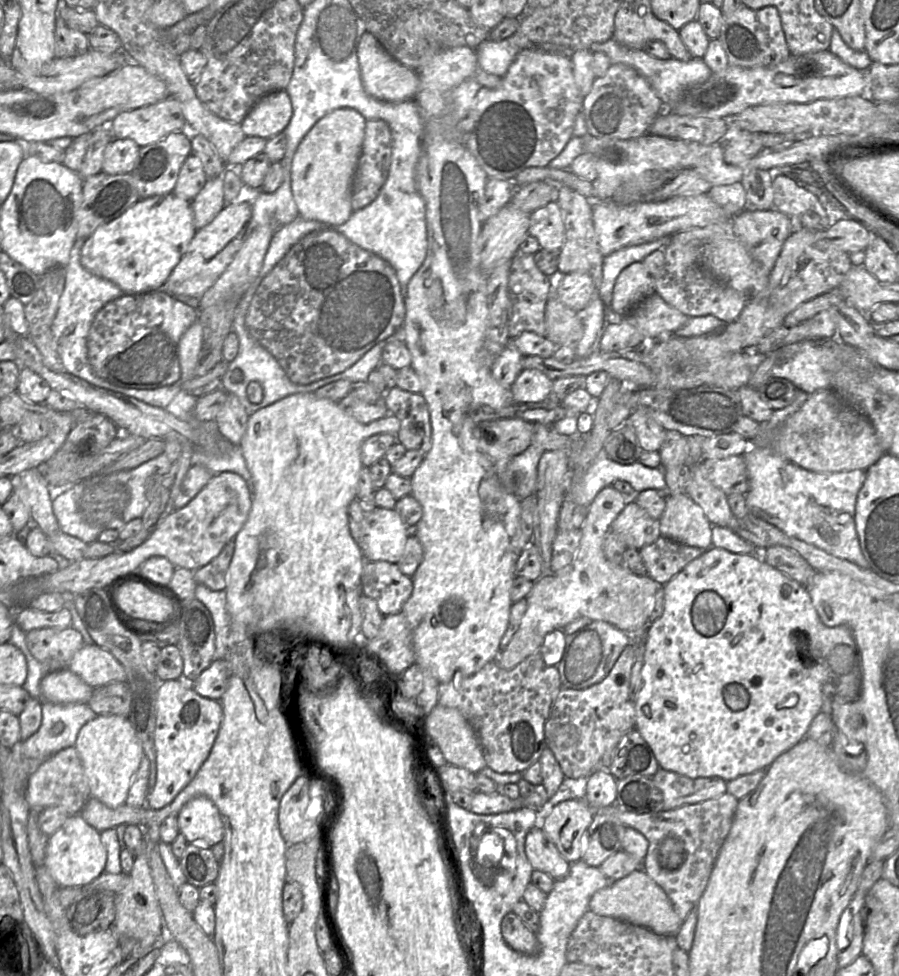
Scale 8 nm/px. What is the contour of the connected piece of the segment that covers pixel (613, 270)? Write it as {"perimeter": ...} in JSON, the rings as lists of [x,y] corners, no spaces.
{"perimeter":[[[667,237],[659,238],[639,245],[628,246],[612,252],[604,258],[602,281],[598,295],[606,308],[606,319],[613,322],[616,318],[611,309],[613,287],[621,271],[635,262],[642,262],[651,252],[662,249]]]}

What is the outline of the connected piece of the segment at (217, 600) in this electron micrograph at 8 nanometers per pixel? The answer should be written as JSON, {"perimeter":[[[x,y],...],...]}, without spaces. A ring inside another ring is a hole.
{"perimeter":[[[197,583],[194,597],[207,607],[213,619],[215,629],[213,661],[224,659],[230,633],[226,592],[225,590],[213,591],[205,585]]]}

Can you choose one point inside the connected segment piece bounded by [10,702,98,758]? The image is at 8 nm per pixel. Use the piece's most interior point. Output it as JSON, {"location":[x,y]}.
{"location":[61,723]}

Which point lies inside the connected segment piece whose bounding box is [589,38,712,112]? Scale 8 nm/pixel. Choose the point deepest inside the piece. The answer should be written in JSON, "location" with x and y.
{"location":[670,77]}

